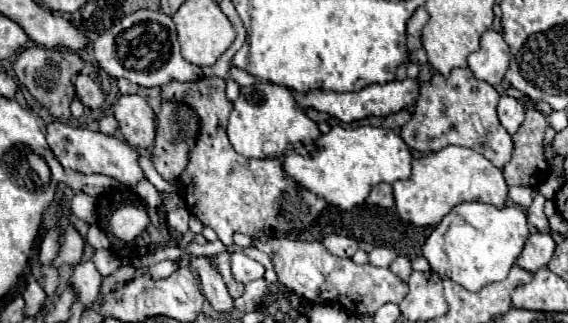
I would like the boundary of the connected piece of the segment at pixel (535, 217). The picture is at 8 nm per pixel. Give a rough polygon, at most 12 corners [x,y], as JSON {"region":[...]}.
{"region":[[538,194],[528,207],[528,221],[538,231],[550,231],[544,215],[545,197]]}

